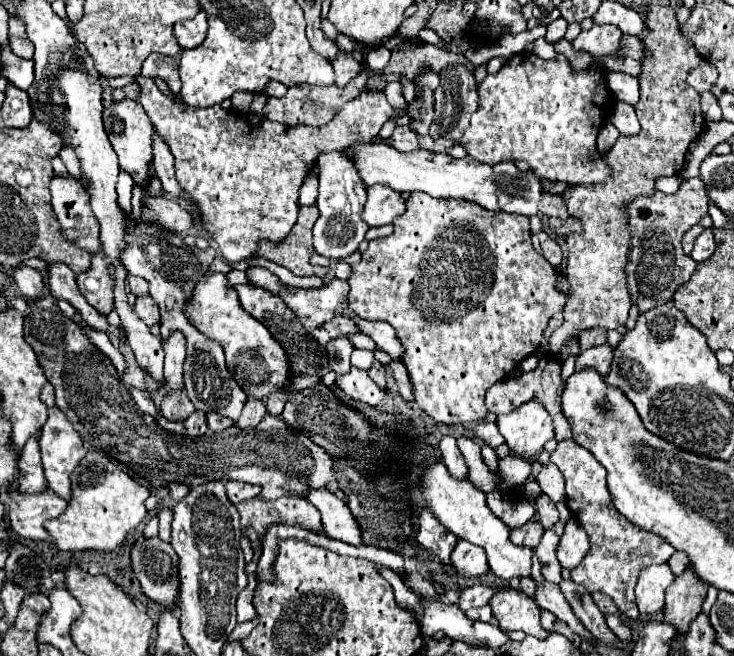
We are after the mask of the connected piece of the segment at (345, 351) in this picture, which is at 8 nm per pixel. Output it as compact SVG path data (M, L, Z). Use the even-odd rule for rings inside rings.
M341 336L341 338L335 338L331 342L327 342L327 356L329 356L329 366L333 368L335 374L347 374L351 364L349 364L349 356L353 352L353 346L351 342Z

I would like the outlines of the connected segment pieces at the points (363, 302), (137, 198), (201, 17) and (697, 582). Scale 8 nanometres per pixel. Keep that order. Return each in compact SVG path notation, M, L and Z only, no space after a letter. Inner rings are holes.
M411 192L405 202L407 210L393 220L393 234L385 238L377 238L369 242L369 248L363 252L361 262L351 266L349 276L349 308L363 320L383 320L395 328L397 338L403 344L401 362L407 368L409 380L413 384L415 404L429 414L437 424L457 426L467 422L483 420L489 412L485 408L487 390L507 378L511 368L495 368L495 372L479 372L483 364L491 364L487 356L479 356L479 352L471 352L471 344L467 344L467 328L463 328L463 316L471 312L471 304L475 300L483 300L491 288L515 288L515 296L519 300L527 300L523 304L523 356L527 352L537 352L543 340L543 332L553 314L563 312L565 296L555 290L555 268L519 268L519 248L487 248L487 212L469 200L455 198L433 198L423 192ZM431 300L467 300L467 308L463 304L431 304ZM435 336L455 336L455 340L435 340Z
M134 184L132 190L132 198L131 198L131 205L132 205L132 220L131 220L131 229L135 228L135 224L137 224L138 219L141 215L141 199L142 199L142 192L144 191L143 186L140 184Z
M199 10L199 14L191 20L177 22L175 24L175 38L181 48L195 48L205 40L207 34L207 16L205 10Z
M693 566L685 568L685 572L677 576L673 584L667 588L663 620L675 624L679 634L687 632L687 624L701 612L705 596L707 596L707 582L703 582L697 576Z

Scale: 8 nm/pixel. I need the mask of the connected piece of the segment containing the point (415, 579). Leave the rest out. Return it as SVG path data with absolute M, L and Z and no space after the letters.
M411 572L411 574L407 574L403 580L413 588L415 594L423 592L423 596L431 596L431 600L441 600L441 596L435 592L433 584L431 584L429 580L425 580L419 572Z

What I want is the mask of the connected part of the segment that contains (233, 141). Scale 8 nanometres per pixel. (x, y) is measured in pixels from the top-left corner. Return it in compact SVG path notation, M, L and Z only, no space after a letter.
M137 76L135 84L139 84L141 88L139 104L147 110L155 132L163 138L175 158L175 176L179 184L183 184L183 188L191 192L191 196L195 196L195 204L203 208L203 216L207 216L207 224L211 224L207 232L215 240L213 244L219 248L227 262L241 262L245 258L251 258L257 252L261 240L283 242L297 220L299 188L309 170L315 166L317 158L321 154L353 146L355 142L371 142L393 114L393 108L387 102L383 90L365 90L361 92L361 96L347 102L337 112L337 116L321 128L303 124L287 126L281 122L271 122L267 116L255 112L241 114L233 108L225 112L225 108L221 106L191 108L185 104L181 94L161 92L155 80L145 76Z

